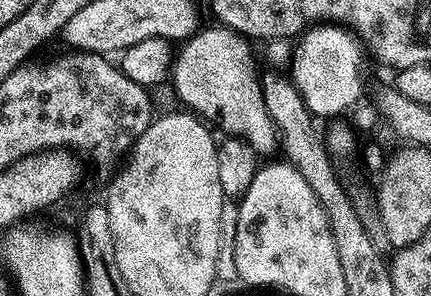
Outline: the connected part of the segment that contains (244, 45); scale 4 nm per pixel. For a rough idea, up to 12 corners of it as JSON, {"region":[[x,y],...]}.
{"region":[[201,28],[170,85],[225,134],[274,149],[249,38]]}

